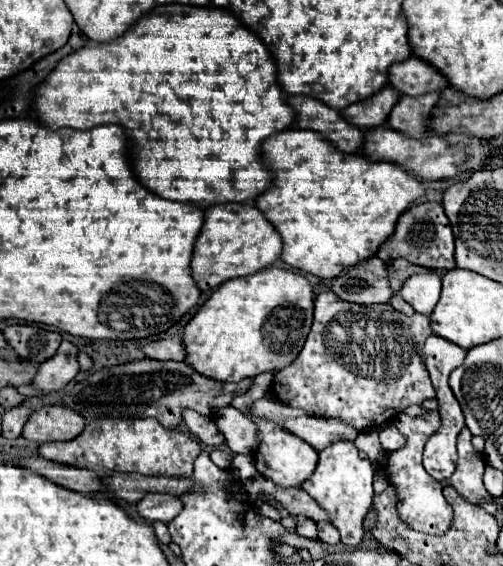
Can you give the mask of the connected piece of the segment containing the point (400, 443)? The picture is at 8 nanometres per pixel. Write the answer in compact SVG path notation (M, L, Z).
M385 423L385 427L379 427L379 437L385 451L397 451L405 447L405 437L397 431L393 423Z

